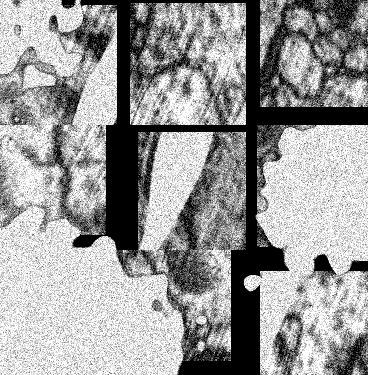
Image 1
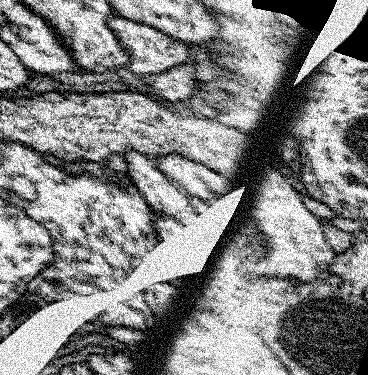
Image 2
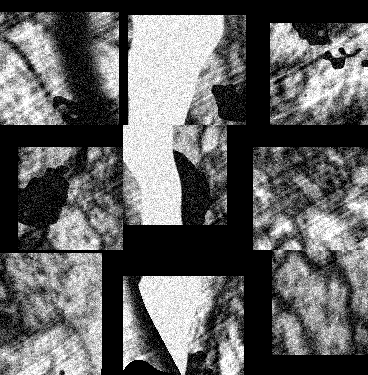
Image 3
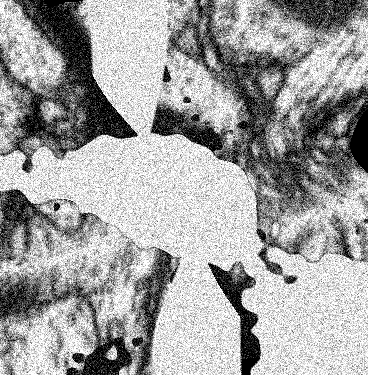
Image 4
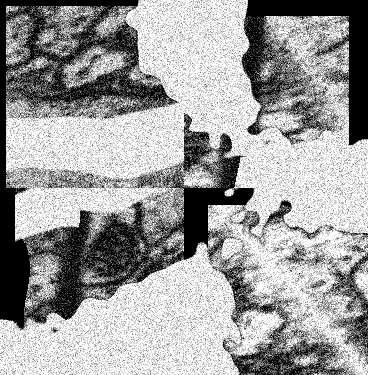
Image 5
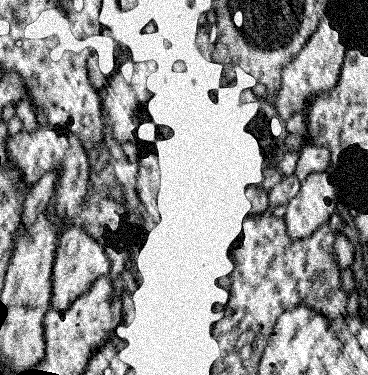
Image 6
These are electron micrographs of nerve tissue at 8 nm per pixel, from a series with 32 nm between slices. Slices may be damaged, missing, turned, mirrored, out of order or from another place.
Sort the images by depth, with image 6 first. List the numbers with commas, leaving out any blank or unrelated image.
6, 1, 2, 4, 3, 5

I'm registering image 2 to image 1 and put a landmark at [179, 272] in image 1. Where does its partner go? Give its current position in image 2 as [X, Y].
[297, 351]

